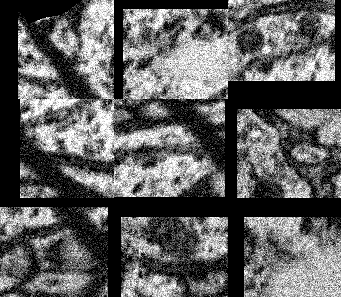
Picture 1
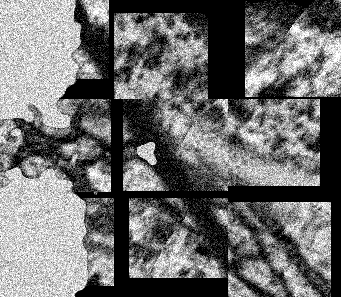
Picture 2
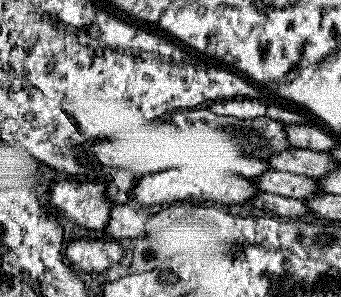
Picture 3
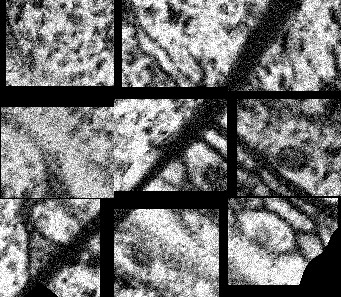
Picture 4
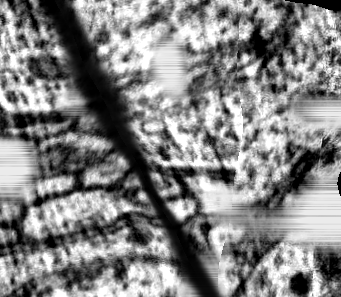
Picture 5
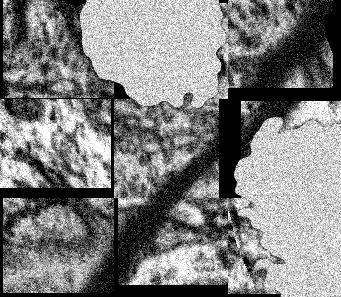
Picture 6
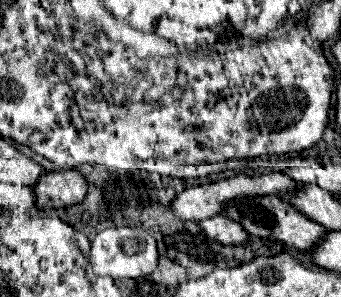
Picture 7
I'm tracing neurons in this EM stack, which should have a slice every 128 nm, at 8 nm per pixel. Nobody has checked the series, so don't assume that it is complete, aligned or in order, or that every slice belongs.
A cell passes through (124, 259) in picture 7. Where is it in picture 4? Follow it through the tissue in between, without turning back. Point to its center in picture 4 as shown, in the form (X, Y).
(53, 222)

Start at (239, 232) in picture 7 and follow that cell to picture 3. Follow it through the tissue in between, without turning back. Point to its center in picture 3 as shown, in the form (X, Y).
(123, 222)

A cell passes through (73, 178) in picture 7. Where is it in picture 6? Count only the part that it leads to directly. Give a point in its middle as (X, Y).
(56, 223)

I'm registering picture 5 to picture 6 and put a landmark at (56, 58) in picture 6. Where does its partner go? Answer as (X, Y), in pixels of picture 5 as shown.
(281, 53)

